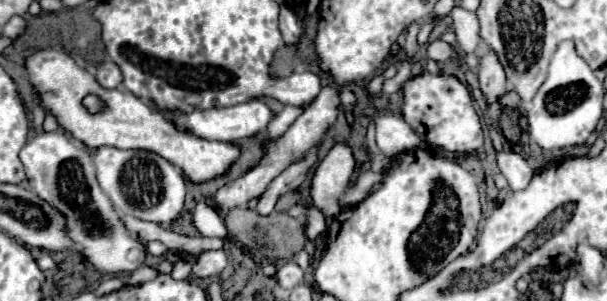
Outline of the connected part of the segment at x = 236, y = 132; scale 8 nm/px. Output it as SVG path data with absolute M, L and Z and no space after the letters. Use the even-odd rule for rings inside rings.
M251 100L251 102L243 102L243 104L235 104L235 106L225 106L225 108L211 108L205 112L195 110L193 114L181 114L181 112L165 112L179 130L189 130L199 138L205 140L223 140L223 142L235 142L247 136L255 136L263 130L267 130L269 122L275 118L275 112L261 100Z

